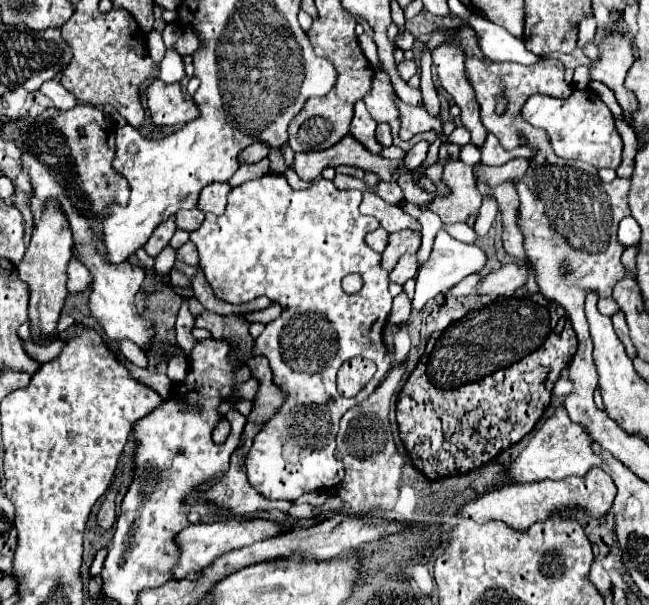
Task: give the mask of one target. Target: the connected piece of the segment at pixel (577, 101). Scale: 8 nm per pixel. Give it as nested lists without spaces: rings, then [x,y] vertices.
[[[573,90],[573,94],[565,100],[545,94],[533,94],[521,108],[521,116],[531,126],[547,132],[551,148],[559,158],[583,160],[595,168],[619,168],[623,140],[617,132],[611,110],[593,90]]]

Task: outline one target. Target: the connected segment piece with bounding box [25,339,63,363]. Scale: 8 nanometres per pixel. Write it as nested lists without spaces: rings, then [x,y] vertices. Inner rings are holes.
[[[25,340],[25,350],[29,352],[29,356],[33,356],[35,360],[41,363],[48,362],[55,358],[63,347],[63,341],[58,340],[52,342],[47,346],[37,346],[34,344],[29,344],[27,340]]]

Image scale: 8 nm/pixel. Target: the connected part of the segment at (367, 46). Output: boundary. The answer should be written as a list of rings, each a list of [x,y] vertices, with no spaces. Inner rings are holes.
[[[361,34],[359,36],[359,46],[361,46],[363,54],[367,56],[367,60],[373,64],[373,68],[381,68],[379,58],[377,58],[377,46],[375,46],[375,42],[367,34]]]

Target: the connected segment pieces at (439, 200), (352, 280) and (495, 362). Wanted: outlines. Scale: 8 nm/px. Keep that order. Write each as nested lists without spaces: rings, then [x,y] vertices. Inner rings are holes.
[[[449,162],[443,170],[441,182],[451,190],[447,196],[439,196],[437,186],[423,176],[419,186],[433,194],[435,198],[429,204],[421,204],[421,210],[431,210],[439,214],[439,218],[445,224],[455,224],[455,222],[467,222],[469,216],[479,214],[481,206],[481,192],[477,192],[477,184],[471,172],[471,166],[465,162]]]
[[[349,274],[349,276],[343,278],[343,290],[347,294],[357,294],[361,290],[361,284],[363,284],[363,280],[357,274]]]
[[[541,292],[521,298],[497,296],[481,308],[451,322],[445,330],[435,330],[429,336],[425,352],[397,400],[397,422],[401,436],[405,436],[405,448],[409,450],[413,464],[427,478],[435,480],[445,474],[467,474],[517,444],[533,430],[551,402],[555,382],[577,350],[577,340],[569,320],[565,320],[559,330],[555,326],[565,318],[565,314],[563,308],[549,304]]]

